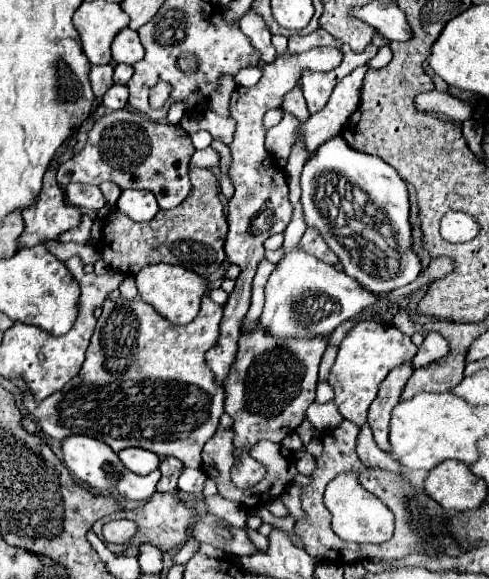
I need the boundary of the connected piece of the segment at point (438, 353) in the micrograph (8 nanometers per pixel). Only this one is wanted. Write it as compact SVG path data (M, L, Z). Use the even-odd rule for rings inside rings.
M429 333L423 341L423 345L419 347L417 355L413 357L413 365L415 367L425 367L433 361L443 359L449 353L449 341L441 335L441 333Z

